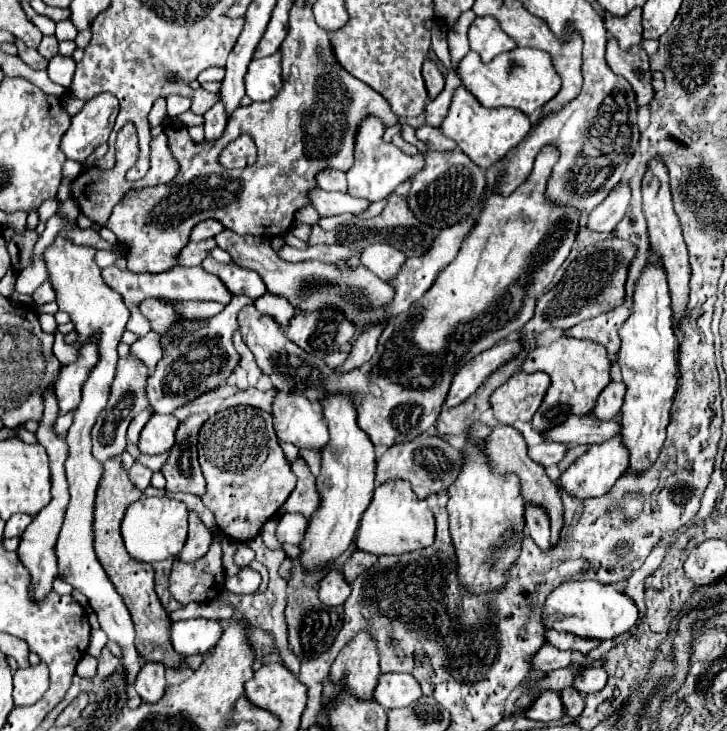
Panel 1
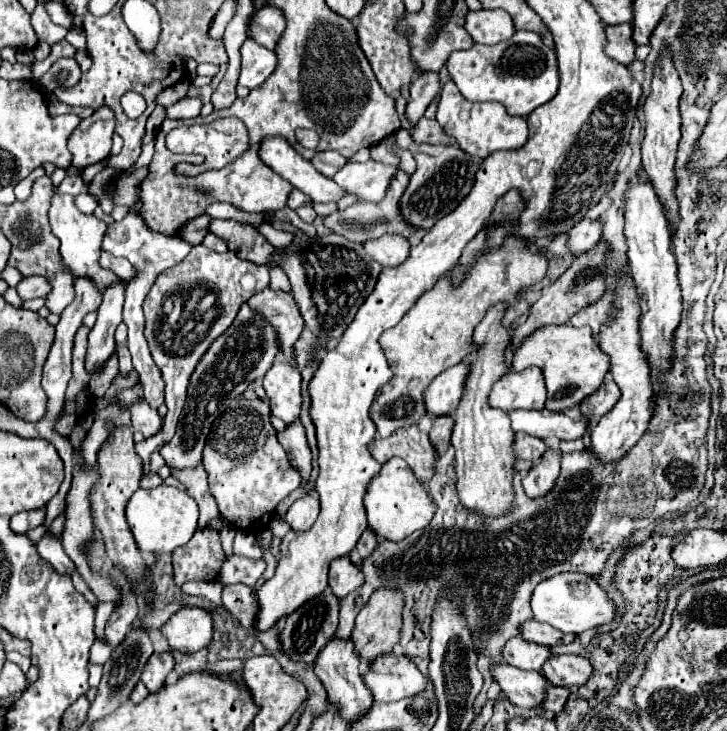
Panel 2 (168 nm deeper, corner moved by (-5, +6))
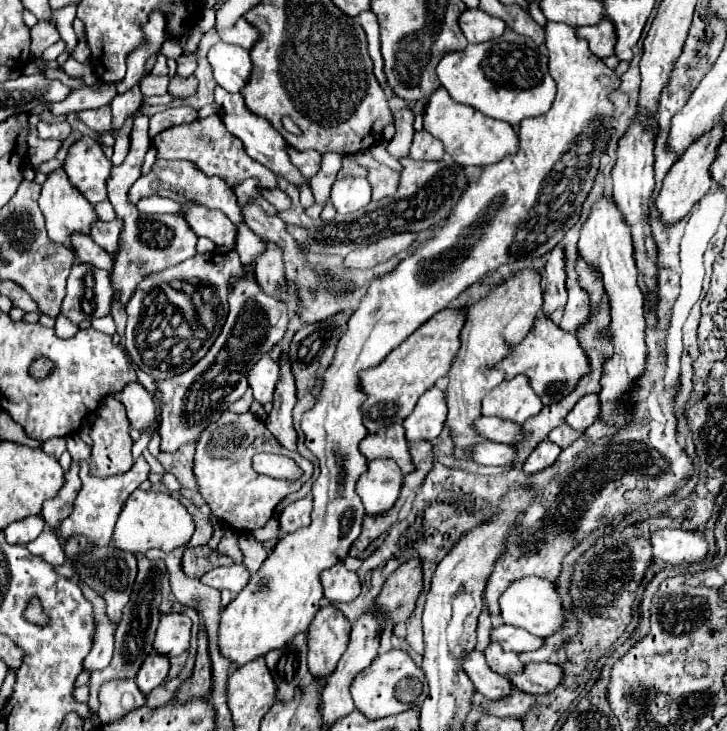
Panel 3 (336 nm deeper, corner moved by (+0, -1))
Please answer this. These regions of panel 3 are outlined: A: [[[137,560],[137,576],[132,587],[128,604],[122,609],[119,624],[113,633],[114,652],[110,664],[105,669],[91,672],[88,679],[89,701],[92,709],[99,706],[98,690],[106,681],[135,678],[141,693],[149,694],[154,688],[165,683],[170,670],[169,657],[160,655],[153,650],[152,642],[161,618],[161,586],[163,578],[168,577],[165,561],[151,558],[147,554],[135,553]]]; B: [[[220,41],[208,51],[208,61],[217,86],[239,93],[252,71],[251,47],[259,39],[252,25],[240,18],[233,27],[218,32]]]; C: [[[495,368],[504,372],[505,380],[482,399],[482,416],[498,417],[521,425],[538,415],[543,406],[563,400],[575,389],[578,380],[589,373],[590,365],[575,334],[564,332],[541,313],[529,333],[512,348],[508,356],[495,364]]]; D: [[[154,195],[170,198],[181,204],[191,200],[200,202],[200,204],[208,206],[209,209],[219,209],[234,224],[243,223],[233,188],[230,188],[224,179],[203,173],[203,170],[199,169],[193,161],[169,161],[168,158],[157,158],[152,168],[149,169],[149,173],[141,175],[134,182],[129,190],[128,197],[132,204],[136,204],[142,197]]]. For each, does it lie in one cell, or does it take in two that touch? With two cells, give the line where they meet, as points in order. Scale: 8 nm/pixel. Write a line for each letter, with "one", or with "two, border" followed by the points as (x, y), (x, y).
A: two, border (153, 652), (150, 652), (141, 663), (135, 678)
B: two, border (220, 41), (237, 44), (248, 50)
C: two, border (505, 380), (516, 374), (523, 374), (543, 405)
D: one

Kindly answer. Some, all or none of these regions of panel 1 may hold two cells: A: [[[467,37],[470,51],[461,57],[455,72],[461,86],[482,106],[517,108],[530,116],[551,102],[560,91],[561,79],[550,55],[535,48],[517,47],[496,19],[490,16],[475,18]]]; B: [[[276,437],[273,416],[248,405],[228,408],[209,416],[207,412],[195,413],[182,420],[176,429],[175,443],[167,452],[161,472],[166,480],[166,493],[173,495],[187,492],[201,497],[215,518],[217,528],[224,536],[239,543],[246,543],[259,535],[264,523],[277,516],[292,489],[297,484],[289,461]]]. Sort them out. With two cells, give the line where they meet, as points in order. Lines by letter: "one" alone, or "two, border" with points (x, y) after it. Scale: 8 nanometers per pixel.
A: two, border (517, 47), (503, 51), (488, 60), (482, 60), (472, 49), (470, 50)
B: two, border (210, 416), (199, 428), (196, 445), (199, 467), (204, 479), (204, 491), (201, 497)

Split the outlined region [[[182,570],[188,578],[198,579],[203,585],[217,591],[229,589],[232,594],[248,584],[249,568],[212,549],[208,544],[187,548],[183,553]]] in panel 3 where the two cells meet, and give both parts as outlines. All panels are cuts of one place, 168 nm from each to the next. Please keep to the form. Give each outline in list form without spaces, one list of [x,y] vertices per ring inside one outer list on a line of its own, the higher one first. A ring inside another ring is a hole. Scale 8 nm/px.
[[[208,544],[187,548],[183,553],[182,570],[188,578],[200,579],[211,569],[235,564],[235,561],[212,549]]]
[[[232,564],[211,569],[208,573],[202,575],[199,581],[217,591],[229,589],[235,595],[240,593],[240,590],[248,584],[250,576],[251,573],[247,566],[244,564]]]

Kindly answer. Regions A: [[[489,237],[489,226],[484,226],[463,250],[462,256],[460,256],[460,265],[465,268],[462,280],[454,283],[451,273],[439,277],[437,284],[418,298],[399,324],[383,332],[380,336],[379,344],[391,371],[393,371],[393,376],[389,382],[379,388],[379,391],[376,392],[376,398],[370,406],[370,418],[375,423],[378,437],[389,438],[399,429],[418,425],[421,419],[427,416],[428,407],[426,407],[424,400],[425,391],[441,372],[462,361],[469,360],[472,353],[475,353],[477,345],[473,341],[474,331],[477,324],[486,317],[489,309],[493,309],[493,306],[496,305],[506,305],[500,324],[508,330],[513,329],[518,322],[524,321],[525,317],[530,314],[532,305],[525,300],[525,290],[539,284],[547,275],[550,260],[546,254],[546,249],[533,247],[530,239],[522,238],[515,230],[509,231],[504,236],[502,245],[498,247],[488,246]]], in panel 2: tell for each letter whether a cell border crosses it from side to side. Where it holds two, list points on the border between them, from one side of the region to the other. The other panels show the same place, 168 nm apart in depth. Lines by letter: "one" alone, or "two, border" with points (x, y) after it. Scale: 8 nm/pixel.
A: one

